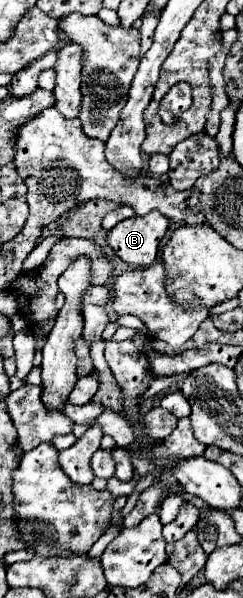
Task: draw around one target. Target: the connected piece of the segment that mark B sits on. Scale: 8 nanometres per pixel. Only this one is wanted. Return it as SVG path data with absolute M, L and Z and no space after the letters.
M160 212L126 218L108 232L108 244L126 264L148 266L156 260L158 244L168 224L170 220Z

